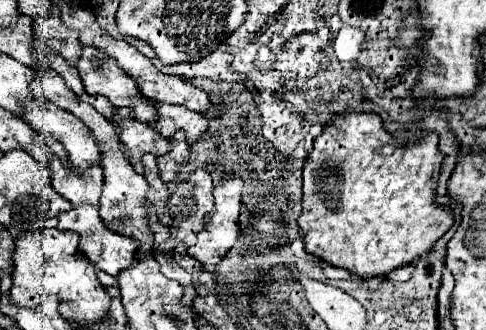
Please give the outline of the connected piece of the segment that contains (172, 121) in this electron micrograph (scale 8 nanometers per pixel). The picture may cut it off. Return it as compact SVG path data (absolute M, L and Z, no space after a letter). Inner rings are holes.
M153 102L153 106L157 110L157 120L153 122L153 126L165 138L171 138L175 130L185 130L187 140L191 144L207 130L207 118L199 112L193 112L183 106L169 106L159 102Z

